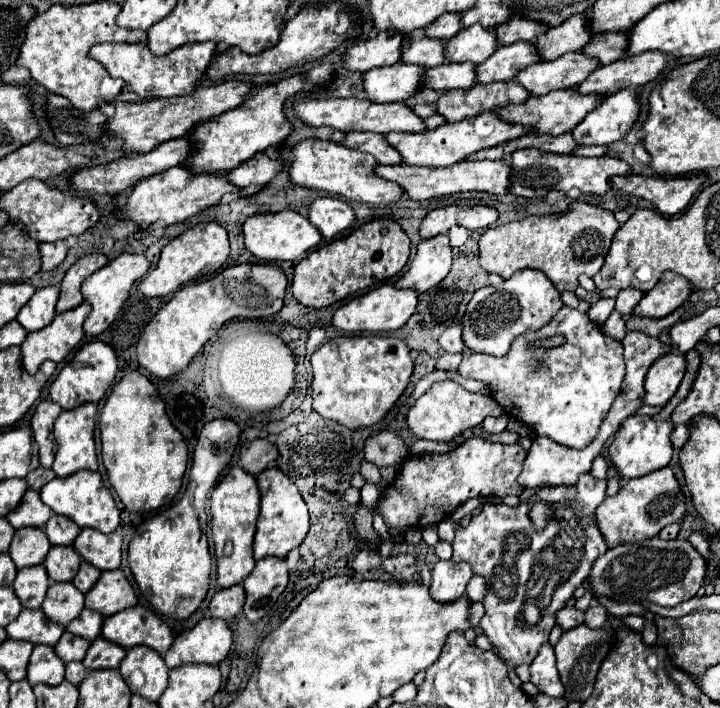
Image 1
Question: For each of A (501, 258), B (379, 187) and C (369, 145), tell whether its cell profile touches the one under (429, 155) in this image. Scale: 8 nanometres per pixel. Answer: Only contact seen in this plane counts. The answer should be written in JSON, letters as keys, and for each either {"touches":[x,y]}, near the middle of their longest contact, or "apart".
{"A":"apart","B":"apart","C":{"touches":[393,147]}}

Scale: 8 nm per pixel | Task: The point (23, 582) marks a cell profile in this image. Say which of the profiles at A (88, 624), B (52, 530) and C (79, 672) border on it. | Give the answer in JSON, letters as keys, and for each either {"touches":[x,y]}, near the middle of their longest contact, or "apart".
{"A":"apart","B":"apart","C":"apart"}

